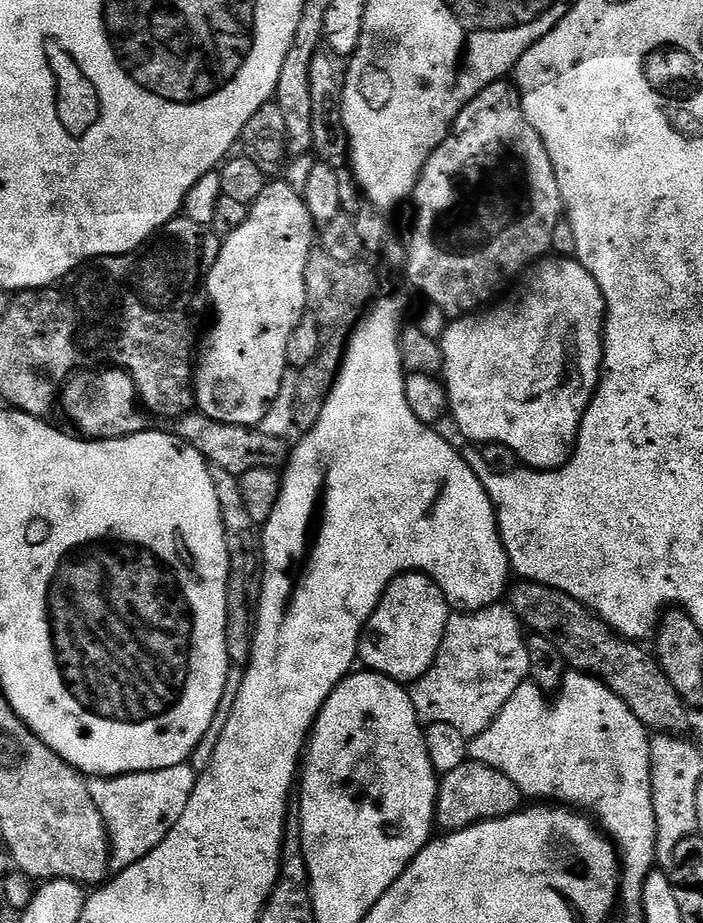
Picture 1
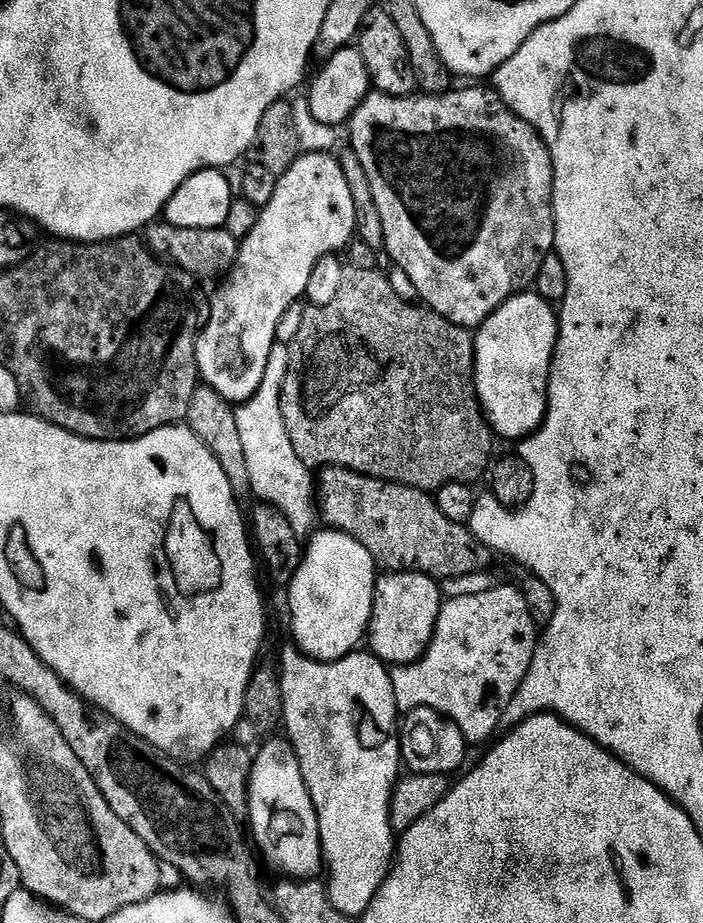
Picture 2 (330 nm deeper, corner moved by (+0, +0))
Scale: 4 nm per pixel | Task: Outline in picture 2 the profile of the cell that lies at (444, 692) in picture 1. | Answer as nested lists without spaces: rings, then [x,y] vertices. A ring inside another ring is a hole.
[[[504,584],[501,588],[445,599],[424,656],[413,664],[401,664],[391,669],[397,709],[407,714],[415,708],[429,708],[454,722],[469,745],[487,745],[493,739],[492,731],[501,727],[500,719],[510,698],[514,698],[518,686],[522,686],[522,678],[526,678],[530,670],[537,639],[538,625],[530,618],[530,610],[526,610],[526,598],[522,598],[519,587]]]

